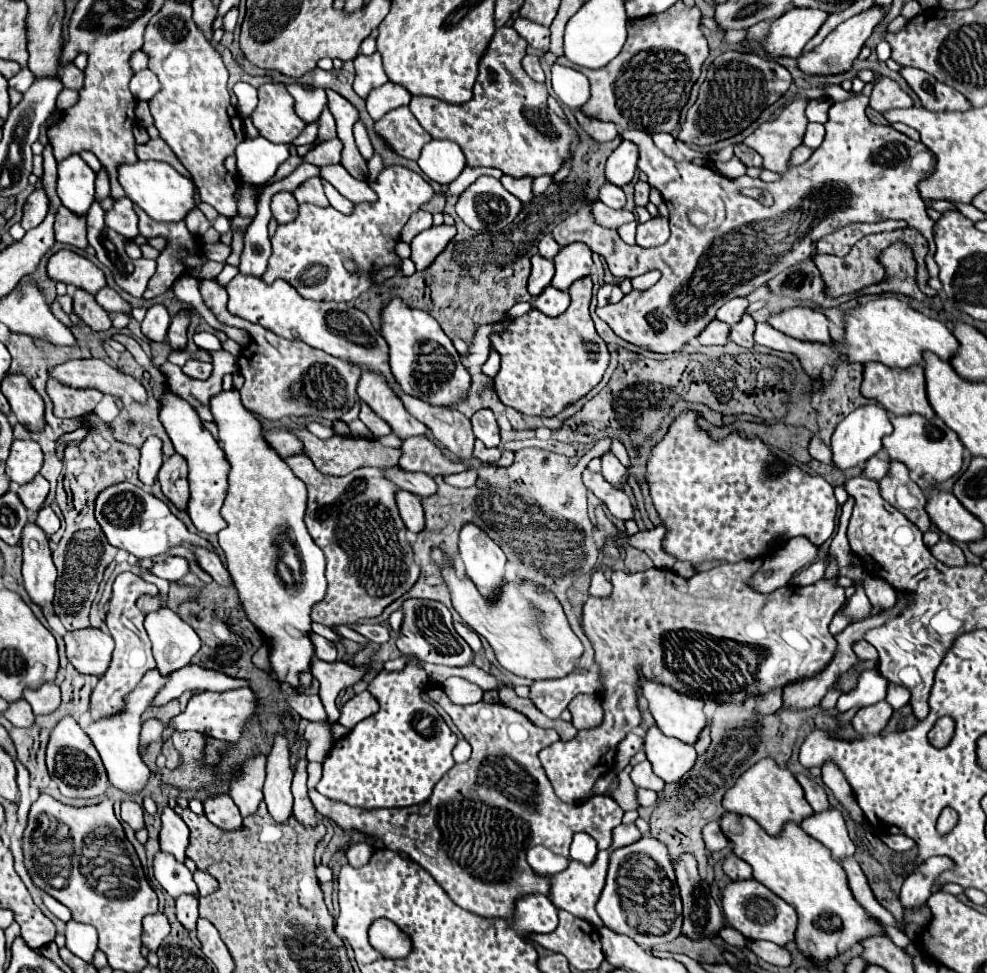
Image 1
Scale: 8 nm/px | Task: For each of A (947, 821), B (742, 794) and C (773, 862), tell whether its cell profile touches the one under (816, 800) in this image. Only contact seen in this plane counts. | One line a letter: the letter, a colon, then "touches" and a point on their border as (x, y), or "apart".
A: apart
B: touches (804, 792)
C: apart

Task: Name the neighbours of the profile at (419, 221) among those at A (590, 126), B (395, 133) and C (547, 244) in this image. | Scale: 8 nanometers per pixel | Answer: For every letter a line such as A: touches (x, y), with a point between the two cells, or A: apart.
A: apart
B: apart
C: apart

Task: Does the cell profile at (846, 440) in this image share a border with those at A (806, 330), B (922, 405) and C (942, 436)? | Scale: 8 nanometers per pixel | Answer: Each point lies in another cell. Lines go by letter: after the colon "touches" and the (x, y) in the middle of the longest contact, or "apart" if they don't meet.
A: apart
B: touches (882, 406)
C: touches (887, 434)

